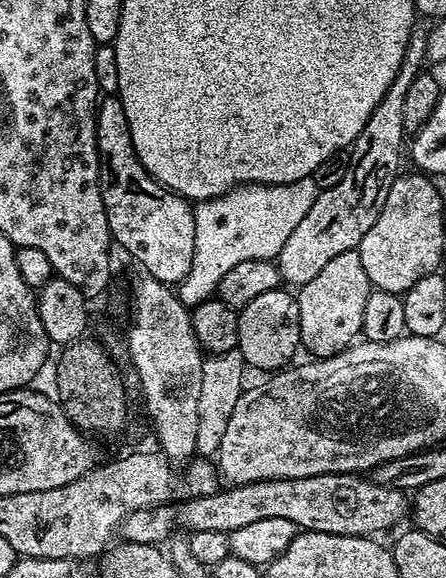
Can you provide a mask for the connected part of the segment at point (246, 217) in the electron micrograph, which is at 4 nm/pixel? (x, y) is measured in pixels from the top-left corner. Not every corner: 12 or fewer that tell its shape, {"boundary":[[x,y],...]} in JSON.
{"boundary":[[314,176],[237,185],[194,206],[188,307],[237,263],[278,258]]}

